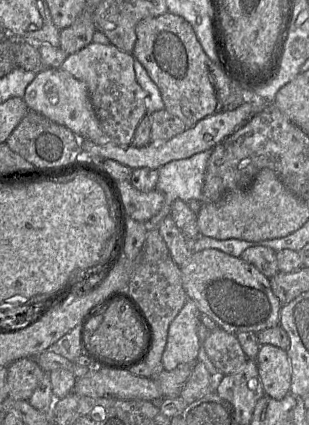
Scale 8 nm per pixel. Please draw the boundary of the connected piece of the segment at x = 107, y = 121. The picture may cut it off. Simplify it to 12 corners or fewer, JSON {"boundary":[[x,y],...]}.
{"boundary":[[91,42],[62,70],[87,86],[97,145],[131,145],[147,114],[132,53]]}

